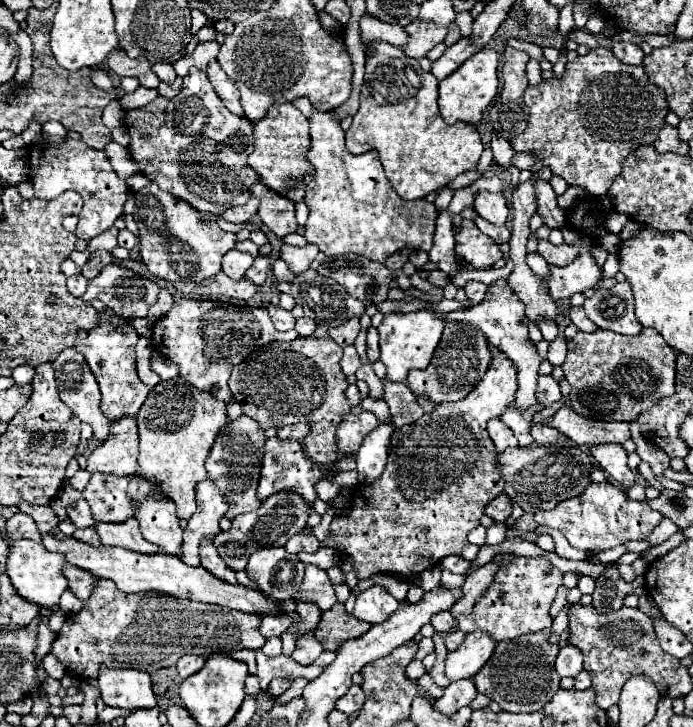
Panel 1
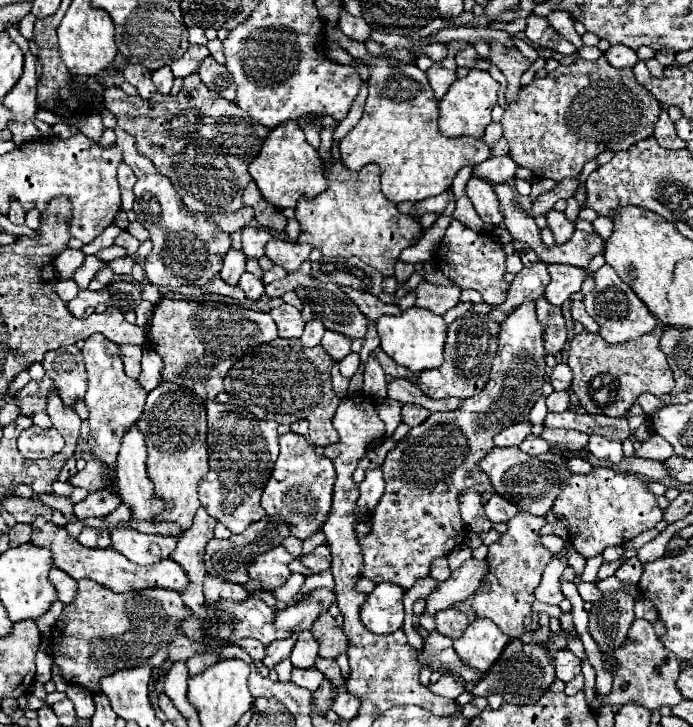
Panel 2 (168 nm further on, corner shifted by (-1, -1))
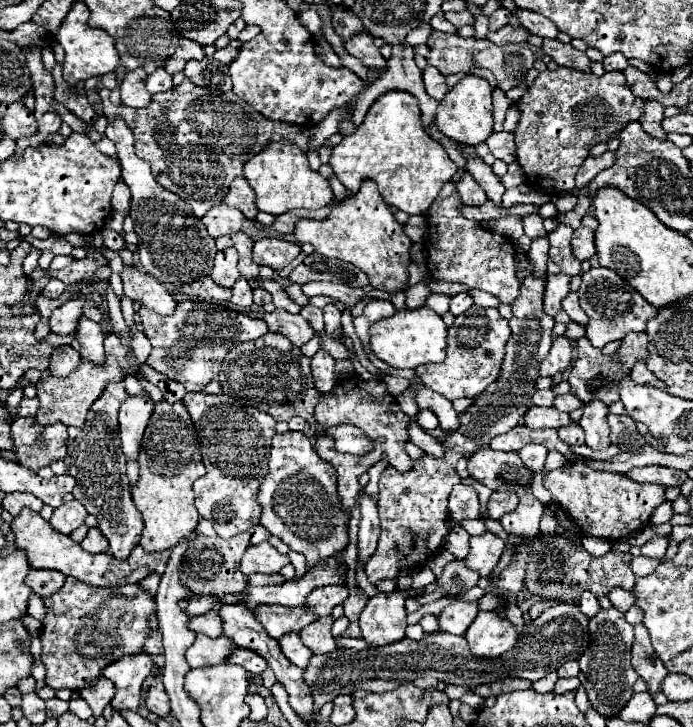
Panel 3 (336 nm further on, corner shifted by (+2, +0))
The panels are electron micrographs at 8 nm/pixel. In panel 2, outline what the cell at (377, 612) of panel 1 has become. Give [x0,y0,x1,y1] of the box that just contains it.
[360,583,404,635]

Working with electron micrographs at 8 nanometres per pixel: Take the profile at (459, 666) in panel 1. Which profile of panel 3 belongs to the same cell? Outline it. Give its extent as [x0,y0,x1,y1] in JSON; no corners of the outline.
[465,612,517,658]

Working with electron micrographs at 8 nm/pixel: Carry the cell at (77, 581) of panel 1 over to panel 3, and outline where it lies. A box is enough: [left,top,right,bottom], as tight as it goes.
[25,570,65,596]

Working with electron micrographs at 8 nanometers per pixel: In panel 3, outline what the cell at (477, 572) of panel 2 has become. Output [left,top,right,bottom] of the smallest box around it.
[465,532,505,578]

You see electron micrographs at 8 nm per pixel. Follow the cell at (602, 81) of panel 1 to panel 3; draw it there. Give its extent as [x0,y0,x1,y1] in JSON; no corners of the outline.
[513,66,645,194]

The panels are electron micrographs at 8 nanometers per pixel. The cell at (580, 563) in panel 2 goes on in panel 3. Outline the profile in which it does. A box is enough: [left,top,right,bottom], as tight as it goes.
[579,592,599,616]

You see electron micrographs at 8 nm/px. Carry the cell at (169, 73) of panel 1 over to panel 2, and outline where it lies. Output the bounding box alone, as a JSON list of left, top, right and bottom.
[152,65,174,95]

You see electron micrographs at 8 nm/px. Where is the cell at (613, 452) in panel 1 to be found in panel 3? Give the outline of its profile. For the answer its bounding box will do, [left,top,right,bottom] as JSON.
[579,402,611,450]

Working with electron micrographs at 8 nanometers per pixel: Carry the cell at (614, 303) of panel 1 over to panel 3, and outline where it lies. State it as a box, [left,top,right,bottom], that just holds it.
[577,268,657,348]

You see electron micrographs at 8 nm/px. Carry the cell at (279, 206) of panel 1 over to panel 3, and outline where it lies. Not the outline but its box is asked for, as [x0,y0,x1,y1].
[225,176,257,220]

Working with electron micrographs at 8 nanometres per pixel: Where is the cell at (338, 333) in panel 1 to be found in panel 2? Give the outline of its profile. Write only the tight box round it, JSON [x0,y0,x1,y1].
[320,331,352,363]

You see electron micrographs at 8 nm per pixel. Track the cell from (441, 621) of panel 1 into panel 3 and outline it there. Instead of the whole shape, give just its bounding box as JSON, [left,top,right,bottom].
[439,602,477,636]

